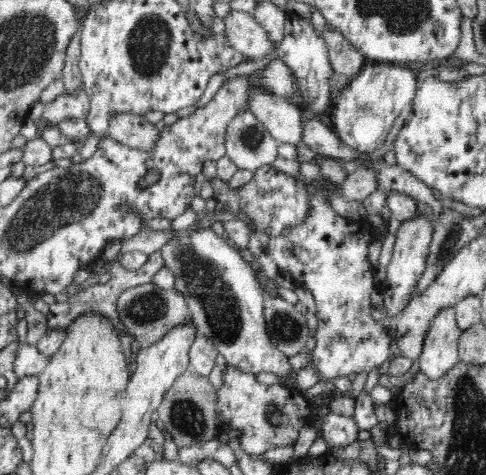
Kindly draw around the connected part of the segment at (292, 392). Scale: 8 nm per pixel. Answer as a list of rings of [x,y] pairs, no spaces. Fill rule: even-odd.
[[[229,364],[224,370],[223,384],[215,390],[216,412],[222,412],[224,417],[215,439],[228,428],[239,430],[242,435],[237,440],[250,457],[256,458],[277,447],[294,446],[300,430],[313,420],[313,407],[304,399],[302,391],[278,383],[262,384],[256,379],[256,374],[242,372]]]

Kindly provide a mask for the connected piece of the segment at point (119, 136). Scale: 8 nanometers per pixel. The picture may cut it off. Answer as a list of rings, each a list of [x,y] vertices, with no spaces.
[[[126,111],[112,115],[107,135],[128,147],[149,151],[159,139],[159,132],[142,115]]]

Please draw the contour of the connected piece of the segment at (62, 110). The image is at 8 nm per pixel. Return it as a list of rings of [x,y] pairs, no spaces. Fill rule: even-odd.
[[[80,90],[78,94],[63,93],[58,99],[50,103],[36,102],[28,111],[28,118],[32,120],[49,120],[56,125],[64,119],[86,119],[89,111],[88,94]]]

